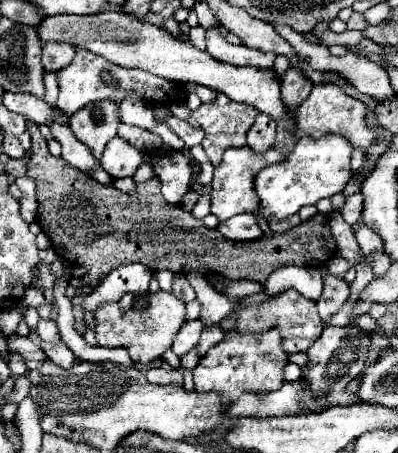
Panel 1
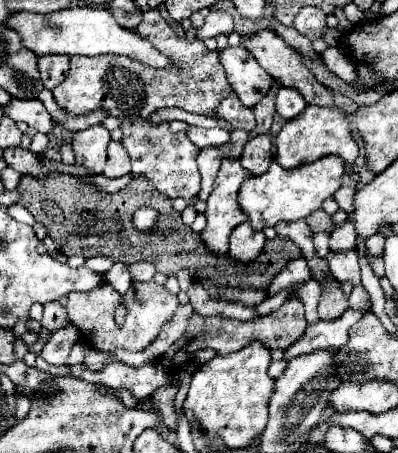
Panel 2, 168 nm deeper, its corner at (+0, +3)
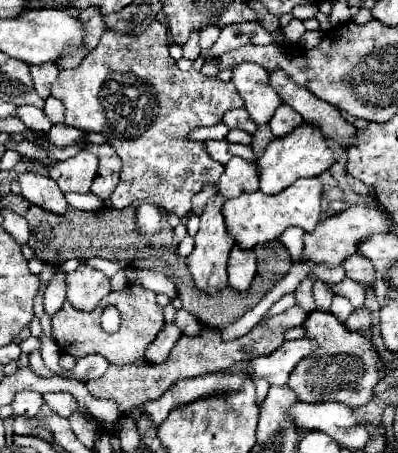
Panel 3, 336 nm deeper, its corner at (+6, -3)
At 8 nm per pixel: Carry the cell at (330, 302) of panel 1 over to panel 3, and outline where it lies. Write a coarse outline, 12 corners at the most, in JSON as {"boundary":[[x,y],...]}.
{"boundary":[[332,314],[304,322],[314,354],[290,372],[300,402],[372,400],[380,354]]}

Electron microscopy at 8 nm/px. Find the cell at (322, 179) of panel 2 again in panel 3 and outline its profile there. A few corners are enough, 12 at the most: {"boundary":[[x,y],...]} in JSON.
{"boundary":[[302,178],[268,196],[226,200],[222,216],[242,250],[312,232],[322,184]]}

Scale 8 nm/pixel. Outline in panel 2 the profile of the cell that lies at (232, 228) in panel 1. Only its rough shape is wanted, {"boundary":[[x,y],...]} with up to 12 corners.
{"boundary":[[248,222],[230,236],[230,256],[250,262],[262,252],[266,236]]}

